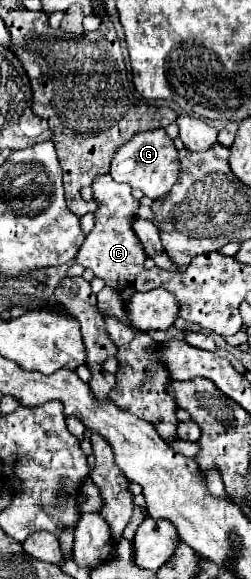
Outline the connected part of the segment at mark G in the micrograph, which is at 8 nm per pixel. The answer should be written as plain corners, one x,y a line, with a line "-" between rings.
165,128
135,134
125,146
119,148
111,162
111,176
115,182
127,182
153,200
163,198
173,188
173,184
177,182
177,174
179,154
177,148
173,146
173,140
167,136

